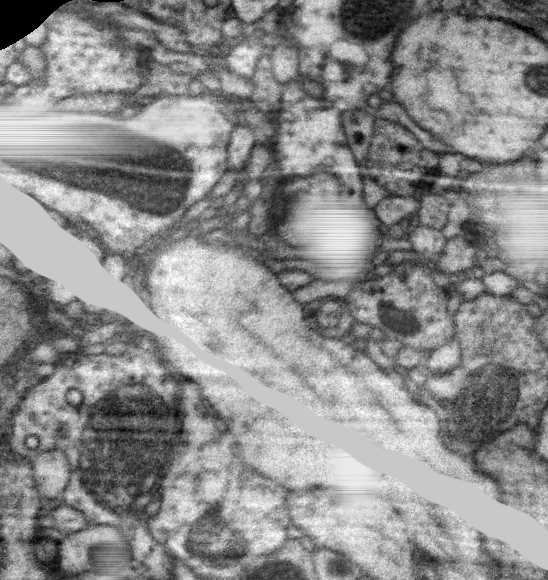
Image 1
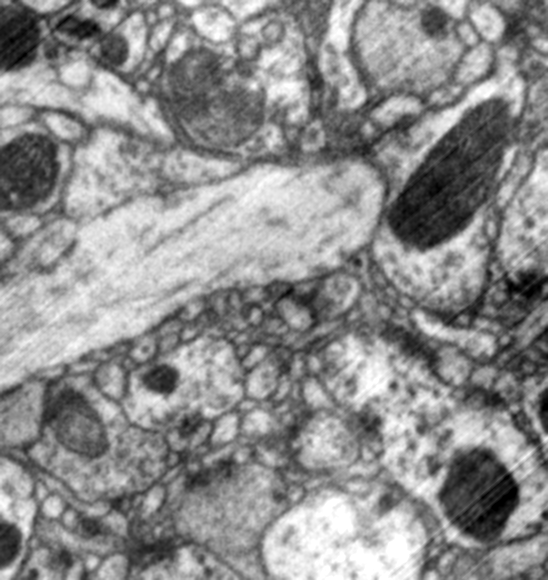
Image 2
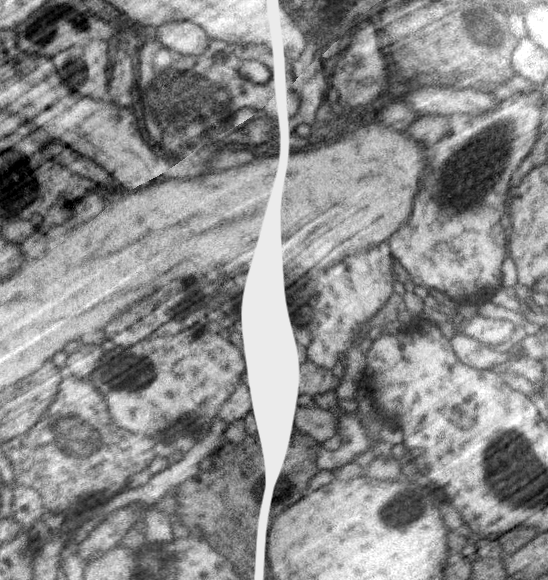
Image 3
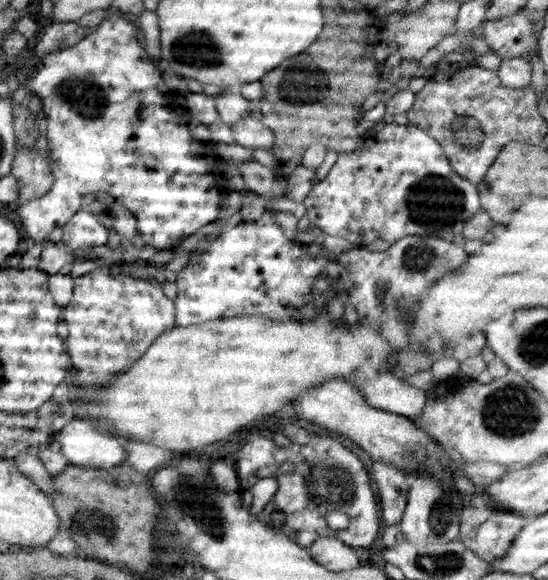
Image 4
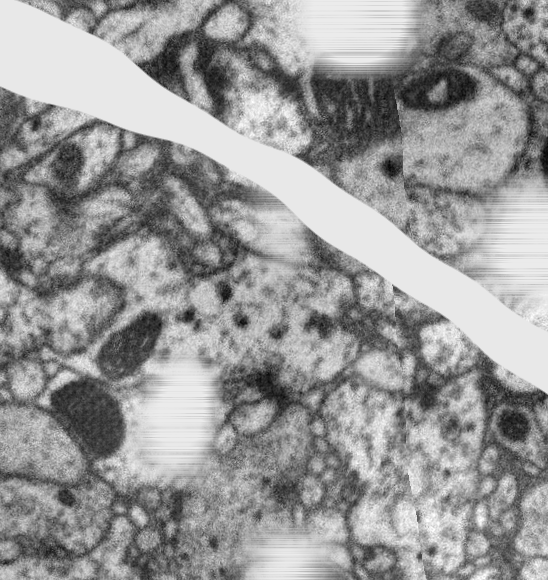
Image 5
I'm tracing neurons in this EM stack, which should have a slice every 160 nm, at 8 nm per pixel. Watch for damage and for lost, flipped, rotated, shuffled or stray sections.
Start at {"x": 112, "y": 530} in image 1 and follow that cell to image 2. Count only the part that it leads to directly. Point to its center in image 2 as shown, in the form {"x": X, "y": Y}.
{"x": 122, "y": 49}

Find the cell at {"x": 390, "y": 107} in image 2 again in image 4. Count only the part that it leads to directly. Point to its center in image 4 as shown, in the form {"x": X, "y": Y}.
{"x": 85, "y": 446}

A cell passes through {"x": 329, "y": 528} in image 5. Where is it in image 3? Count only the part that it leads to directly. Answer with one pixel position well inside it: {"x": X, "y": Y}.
{"x": 314, "y": 422}

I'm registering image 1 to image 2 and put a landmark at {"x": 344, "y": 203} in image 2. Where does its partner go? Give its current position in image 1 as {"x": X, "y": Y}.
{"x": 170, "y": 260}

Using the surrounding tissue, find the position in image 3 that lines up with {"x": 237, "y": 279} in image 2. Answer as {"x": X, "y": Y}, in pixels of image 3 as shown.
{"x": 232, "y": 269}

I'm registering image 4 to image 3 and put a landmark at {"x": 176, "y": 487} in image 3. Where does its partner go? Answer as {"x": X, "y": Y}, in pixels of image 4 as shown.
{"x": 382, "y": 87}

